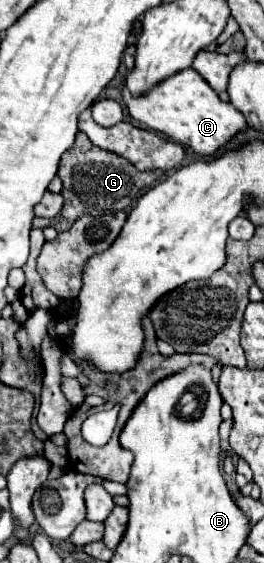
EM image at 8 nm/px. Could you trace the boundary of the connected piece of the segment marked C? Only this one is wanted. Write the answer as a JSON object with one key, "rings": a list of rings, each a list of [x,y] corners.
{"rings":[[[185,69],[183,73],[169,77],[139,99],[131,97],[129,91],[123,89],[123,99],[135,121],[191,147],[197,155],[215,155],[239,131],[247,129],[245,117],[231,103],[223,103],[195,69]]]}

